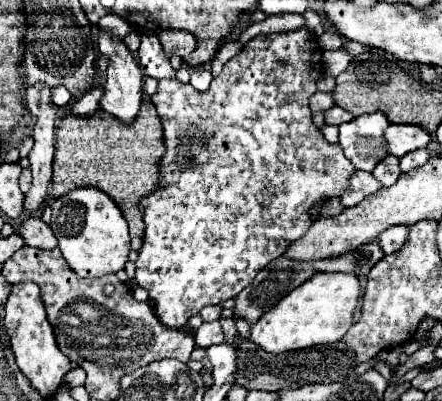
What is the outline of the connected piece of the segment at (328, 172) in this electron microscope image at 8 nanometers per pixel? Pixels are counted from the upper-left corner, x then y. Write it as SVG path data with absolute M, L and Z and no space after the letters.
M299 29L293 33L257 35L245 45L245 49L239 55L235 55L233 59L229 59L225 63L221 75L211 81L211 87L205 93L193 89L189 83L183 85L177 79L161 79L159 81L159 89L151 97L151 103L155 105L159 119L161 119L161 125L163 125L163 131L165 131L165 155L159 163L163 183L159 183L159 187L141 201L141 211L143 211L143 221L145 221L145 239L143 239L143 247L139 251L139 259L135 263L137 265L135 281L139 287L149 291L149 297L155 301L157 317L163 321L163 325L185 327L189 317L199 315L199 311L205 305L217 305L217 303L223 303L223 301L235 297L249 283L253 283L253 279L257 277L257 273L265 265L269 265L273 259L281 257L293 241L301 239L307 233L307 229L311 225L309 209L315 203L331 199L331 197L339 197L343 193L343 187L347 187L347 177L355 171L355 167L349 163L349 159L345 159L339 145L331 145L325 141L321 131L313 125L311 109L309 109L309 97L317 91L317 79L323 73L323 57L321 55L323 55L323 51L319 47L317 37L315 37L315 47L313 47L313 33L309 33L307 29Z

